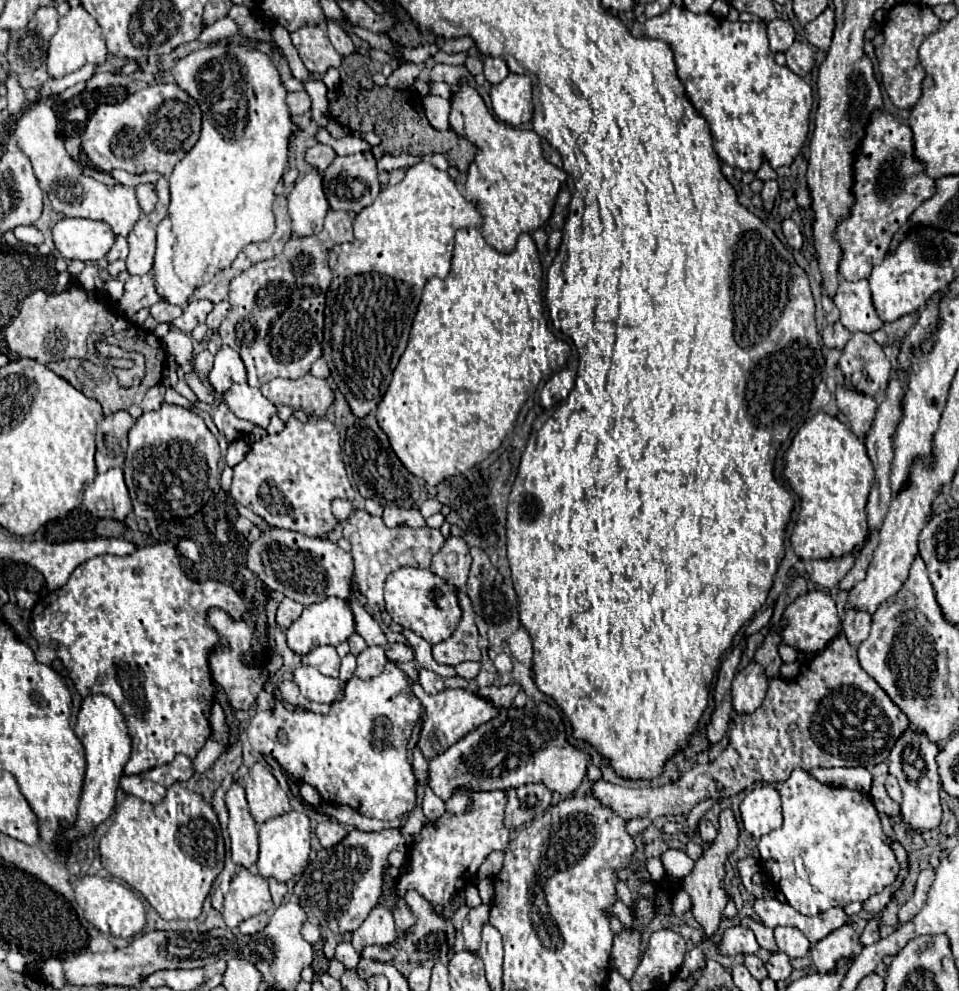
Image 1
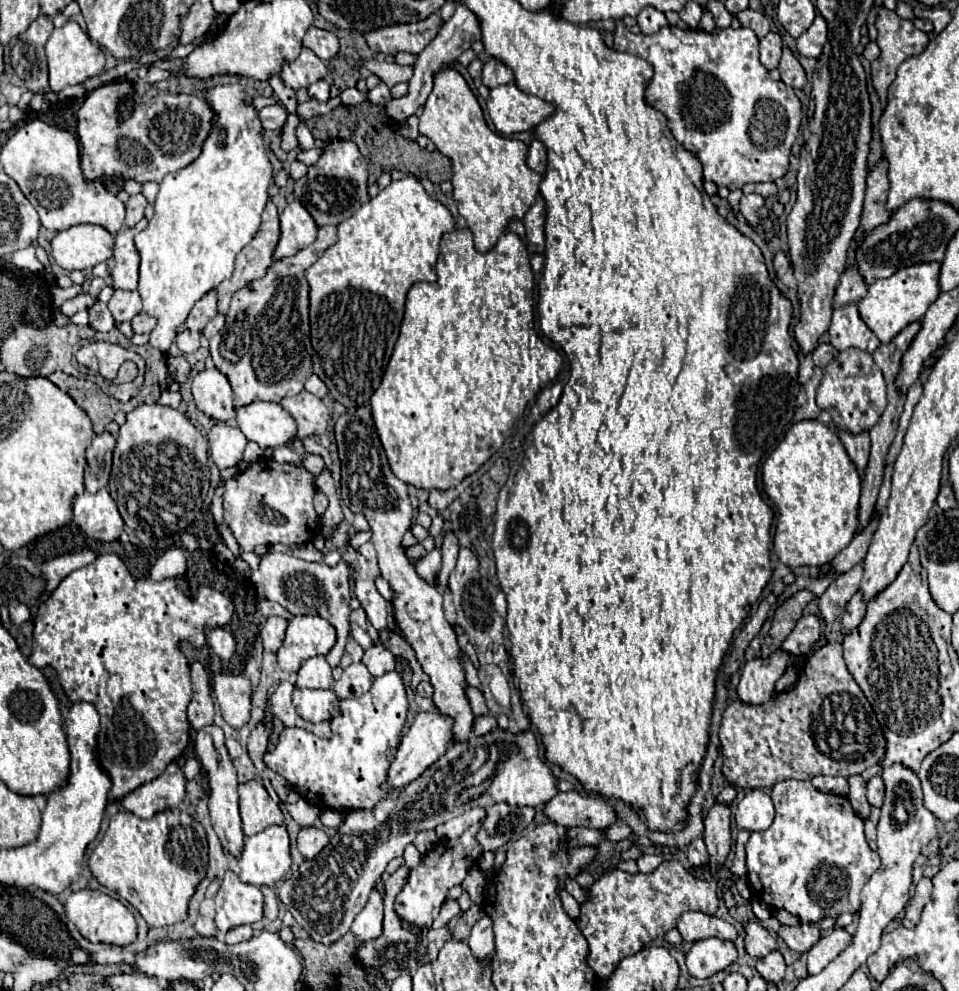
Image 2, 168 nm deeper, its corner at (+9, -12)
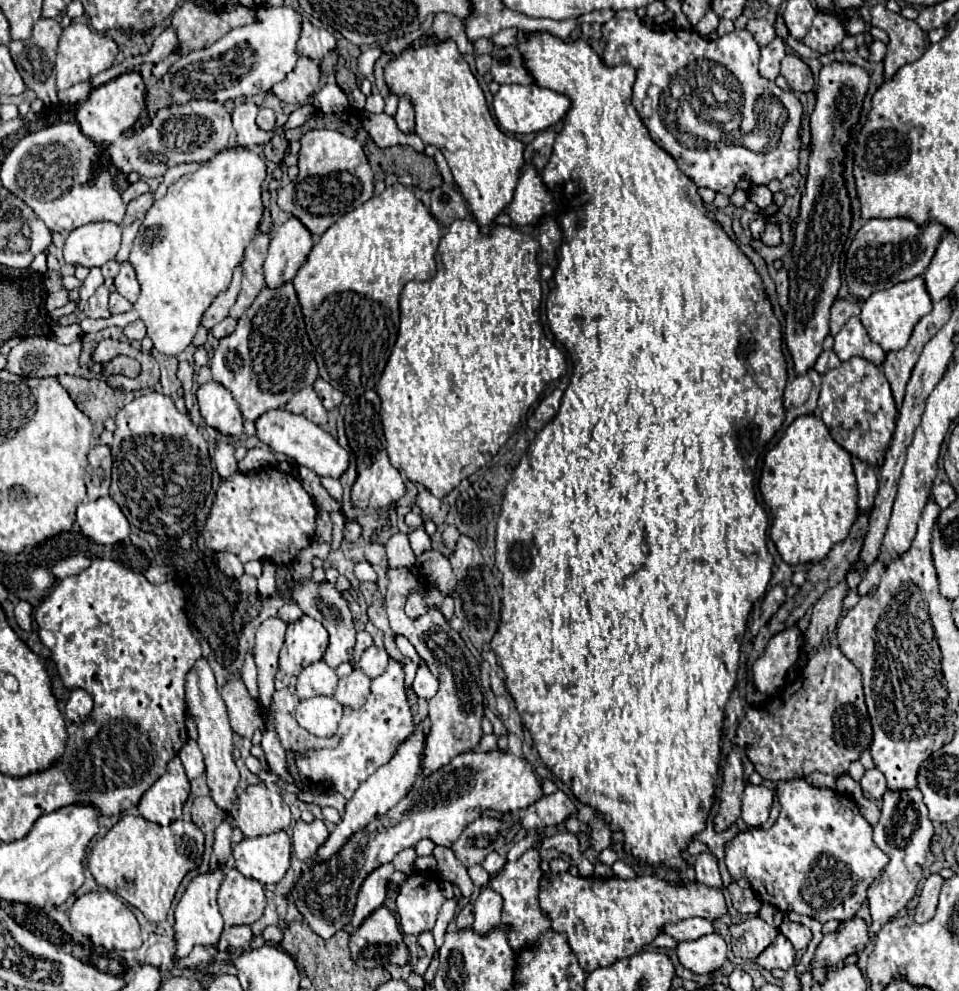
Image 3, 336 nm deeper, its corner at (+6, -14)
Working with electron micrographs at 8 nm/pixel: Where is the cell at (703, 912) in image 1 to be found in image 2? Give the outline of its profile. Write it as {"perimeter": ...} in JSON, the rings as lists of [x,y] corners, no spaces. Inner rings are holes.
{"perimeter":[[[713,804],[705,816],[705,834],[703,834],[711,868],[721,866],[731,850],[729,824],[731,824],[729,804]]]}

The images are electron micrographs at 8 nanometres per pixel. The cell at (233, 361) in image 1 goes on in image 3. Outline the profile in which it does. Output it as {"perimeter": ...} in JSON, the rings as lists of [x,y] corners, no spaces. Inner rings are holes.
{"perimeter":[[[206,382],[196,392],[200,414],[208,426],[228,436],[242,434],[242,414],[232,394],[220,382]]]}

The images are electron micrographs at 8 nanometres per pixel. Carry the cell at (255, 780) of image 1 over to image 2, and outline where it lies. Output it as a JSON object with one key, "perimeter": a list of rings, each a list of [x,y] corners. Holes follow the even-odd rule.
{"perimeter":[[[257,780],[239,784],[239,812],[245,836],[263,832],[273,824],[283,824],[283,812],[279,804],[271,800],[263,784]]]}

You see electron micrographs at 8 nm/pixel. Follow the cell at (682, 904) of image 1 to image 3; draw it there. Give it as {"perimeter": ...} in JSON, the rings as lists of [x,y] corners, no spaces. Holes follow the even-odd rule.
{"perimeter":[[[686,918],[680,924],[664,926],[664,932],[670,934],[670,936],[674,936],[678,942],[692,942],[692,940],[698,940],[702,936],[714,934],[716,928],[706,918]]]}

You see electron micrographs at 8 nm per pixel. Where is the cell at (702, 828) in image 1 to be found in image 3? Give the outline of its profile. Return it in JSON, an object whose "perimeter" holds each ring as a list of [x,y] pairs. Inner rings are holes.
{"perimeter":[[[702,852],[694,858],[694,870],[696,870],[698,882],[712,886],[712,888],[722,888],[718,864],[716,864],[716,858],[710,852]]]}

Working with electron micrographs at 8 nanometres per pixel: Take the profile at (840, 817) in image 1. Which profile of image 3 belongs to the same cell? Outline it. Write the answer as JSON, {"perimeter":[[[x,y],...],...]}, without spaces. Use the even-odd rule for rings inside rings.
{"perimeter":[[[788,780],[788,782],[782,782],[778,784],[778,802],[780,802],[780,816],[778,820],[774,822],[774,826],[770,830],[758,830],[758,828],[750,828],[746,832],[740,832],[726,848],[726,866],[728,866],[728,872],[732,874],[734,880],[738,878],[746,878],[752,886],[752,890],[756,892],[756,896],[766,902],[766,904],[772,904],[776,906],[780,912],[796,912],[796,914],[802,914],[802,916],[810,916],[810,918],[816,918],[818,922],[828,922],[828,920],[850,920],[854,918],[854,914],[860,910],[860,906],[866,902],[866,890],[868,886],[880,876],[880,872],[884,870],[884,866],[888,864],[888,856],[872,842],[872,826],[862,818],[862,814],[858,812],[858,806],[856,802],[850,798],[850,796],[844,796],[836,790],[822,790],[822,788],[816,788],[812,786],[810,782],[806,780]]]}

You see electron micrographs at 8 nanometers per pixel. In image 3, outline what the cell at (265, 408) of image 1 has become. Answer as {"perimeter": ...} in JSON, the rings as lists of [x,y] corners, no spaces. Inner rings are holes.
{"perimeter":[[[286,408],[268,410],[256,420],[254,426],[256,426],[256,438],[264,446],[296,460],[300,466],[310,468],[318,476],[340,478],[340,474],[348,468],[348,452],[344,448],[340,448],[340,444],[328,432],[324,432],[320,426],[316,426],[314,422],[306,420],[300,414],[292,414]]]}

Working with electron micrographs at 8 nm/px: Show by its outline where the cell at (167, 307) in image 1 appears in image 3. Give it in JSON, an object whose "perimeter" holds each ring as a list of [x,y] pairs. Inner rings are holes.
{"perimeter":[[[136,320],[136,322],[130,322],[126,328],[124,328],[124,334],[130,338],[130,340],[142,340],[146,336],[146,326],[142,320]]]}

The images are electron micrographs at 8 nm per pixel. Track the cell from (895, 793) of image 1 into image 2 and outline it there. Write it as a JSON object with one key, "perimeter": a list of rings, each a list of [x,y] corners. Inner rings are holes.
{"perimeter":[[[877,774],[867,782],[867,800],[869,800],[869,804],[881,808],[883,806],[883,794],[885,794],[885,786],[883,786],[883,780],[881,780],[881,774]]]}

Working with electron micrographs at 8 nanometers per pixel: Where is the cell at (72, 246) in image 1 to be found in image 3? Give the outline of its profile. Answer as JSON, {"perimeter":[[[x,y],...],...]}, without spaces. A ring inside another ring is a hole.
{"perimeter":[[[94,222],[72,230],[64,244],[64,260],[72,266],[96,268],[116,258],[120,250],[120,226]]]}

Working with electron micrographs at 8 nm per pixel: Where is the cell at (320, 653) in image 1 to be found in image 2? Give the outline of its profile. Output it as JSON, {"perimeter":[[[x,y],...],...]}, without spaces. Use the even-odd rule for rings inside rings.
{"perimeter":[[[325,656],[309,658],[299,670],[295,686],[297,688],[331,688],[333,676],[331,676],[331,668]]]}

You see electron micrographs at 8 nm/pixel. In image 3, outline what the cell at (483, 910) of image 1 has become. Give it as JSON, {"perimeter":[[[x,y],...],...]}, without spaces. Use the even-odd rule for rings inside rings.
{"perimeter":[[[466,904],[460,914],[456,916],[456,924],[458,928],[472,928],[472,922],[474,922],[474,910],[472,910],[472,904]]]}

